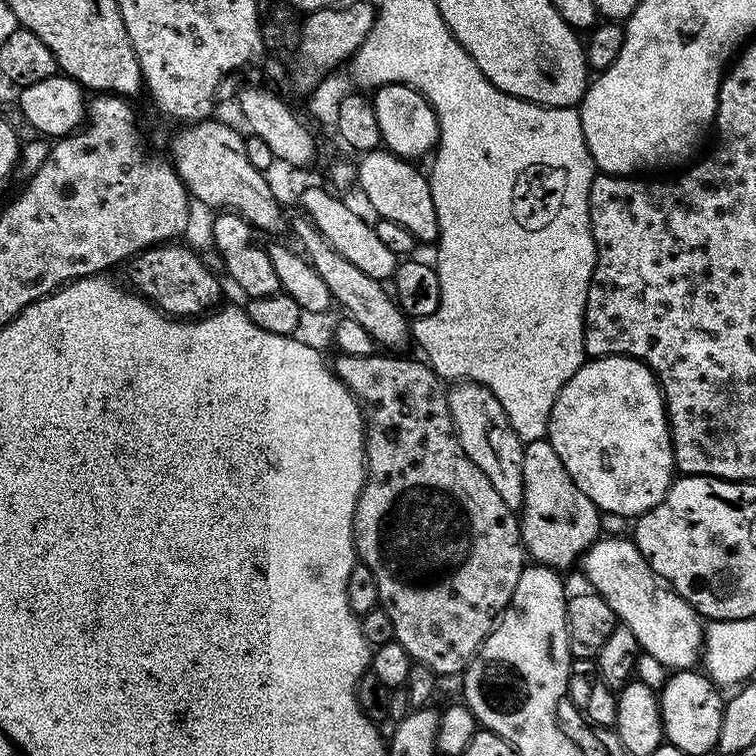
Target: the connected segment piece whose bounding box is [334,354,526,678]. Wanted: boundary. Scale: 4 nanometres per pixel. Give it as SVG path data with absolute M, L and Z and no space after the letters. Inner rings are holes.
M373 354L370 356L337 355L334 371L336 376L348 387L349 392L360 402L360 407L366 417L364 430L364 458L366 475L364 487L360 489L360 497L356 499L356 509L352 519L352 539L356 546L359 563L370 566L374 570L374 582L378 582L378 598L386 614L390 614L394 622L396 641L406 646L406 654L410 654L413 662L426 666L435 672L437 677L452 676L463 673L476 652L484 645L484 640L495 628L501 612L514 598L514 586L518 586L518 578L522 578L522 570L526 567L526 553L520 542L520 521L517 513L501 499L494 490L493 483L483 474L463 452L460 438L450 414L448 393L445 385L432 367L423 359L404 360L400 354Z

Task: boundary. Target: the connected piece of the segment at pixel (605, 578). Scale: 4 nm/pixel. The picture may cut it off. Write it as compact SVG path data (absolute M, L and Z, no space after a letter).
M611 535L597 539L584 553L583 564L584 576L592 583L591 591L598 593L614 610L617 621L634 634L641 653L658 658L670 670L697 667L704 647L705 625L698 613L654 574L636 543Z

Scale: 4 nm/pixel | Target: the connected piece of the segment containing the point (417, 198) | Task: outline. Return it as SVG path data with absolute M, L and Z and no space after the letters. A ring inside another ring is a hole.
M387 150L363 153L359 160L360 165L357 163L354 168L355 183L360 183L361 194L368 199L369 206L377 212L375 215L379 219L406 226L421 245L431 245L440 239L429 177L425 173L423 176L413 161L404 160Z

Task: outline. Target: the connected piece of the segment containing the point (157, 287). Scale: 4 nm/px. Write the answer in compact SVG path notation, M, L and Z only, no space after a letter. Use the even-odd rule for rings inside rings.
M184 242L158 244L154 248L148 248L145 252L139 252L137 256L127 261L127 268L128 276L132 279L131 287L149 304L156 305L161 312L173 318L199 318L211 313L221 303L219 278L200 261L199 254L194 249L187 248Z

